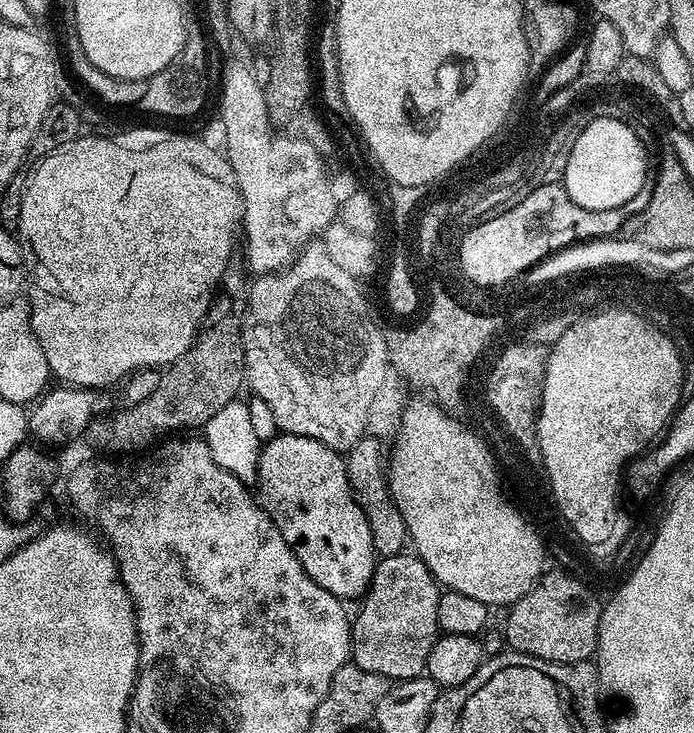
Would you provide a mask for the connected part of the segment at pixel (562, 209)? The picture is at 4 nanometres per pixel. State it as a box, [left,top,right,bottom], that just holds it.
[463,166,656,284]

